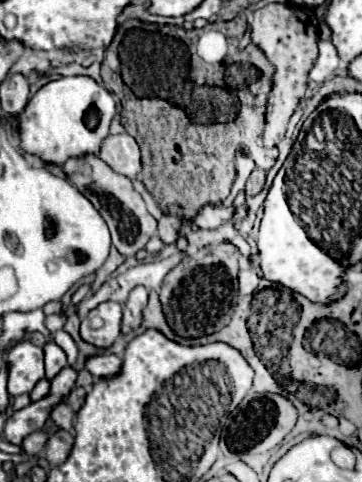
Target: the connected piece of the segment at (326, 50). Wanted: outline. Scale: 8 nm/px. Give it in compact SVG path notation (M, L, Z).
M319 41L317 49L319 49L319 55L309 71L309 77L315 83L325 81L331 73L335 73L339 69L339 55L337 55L337 49L331 41Z

